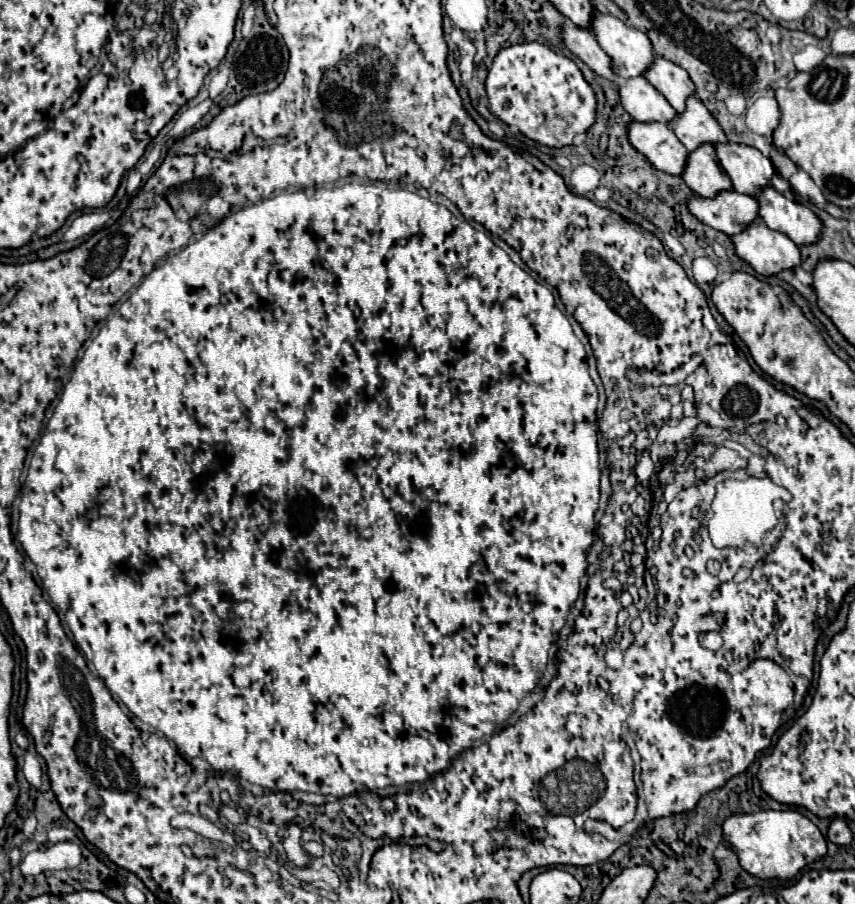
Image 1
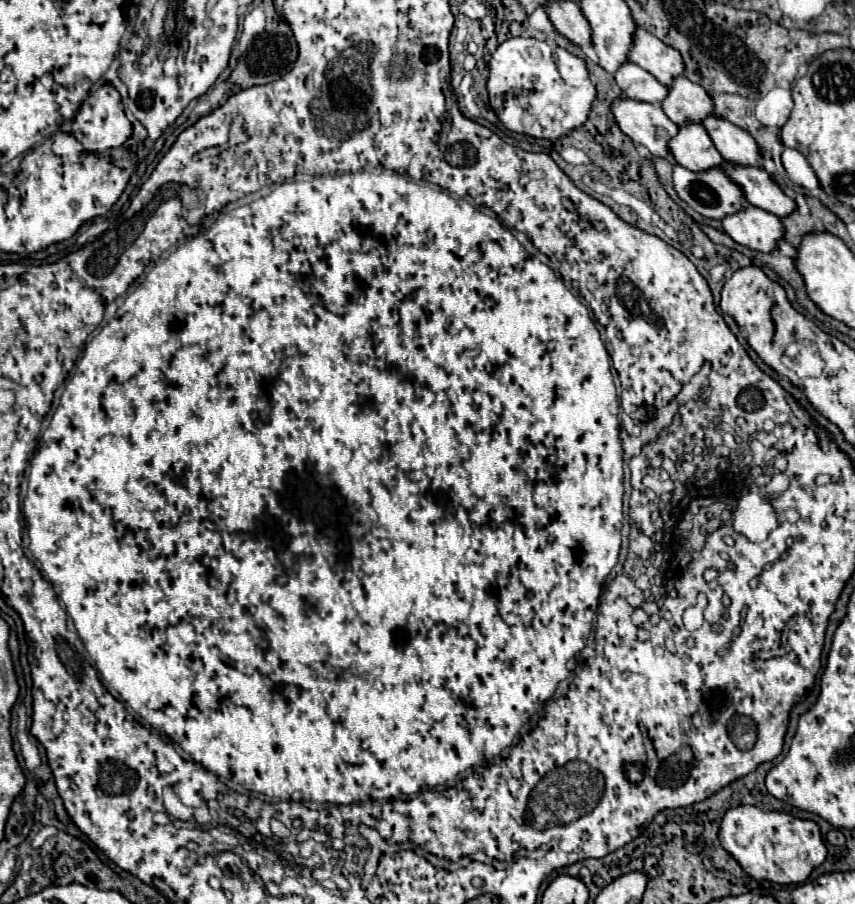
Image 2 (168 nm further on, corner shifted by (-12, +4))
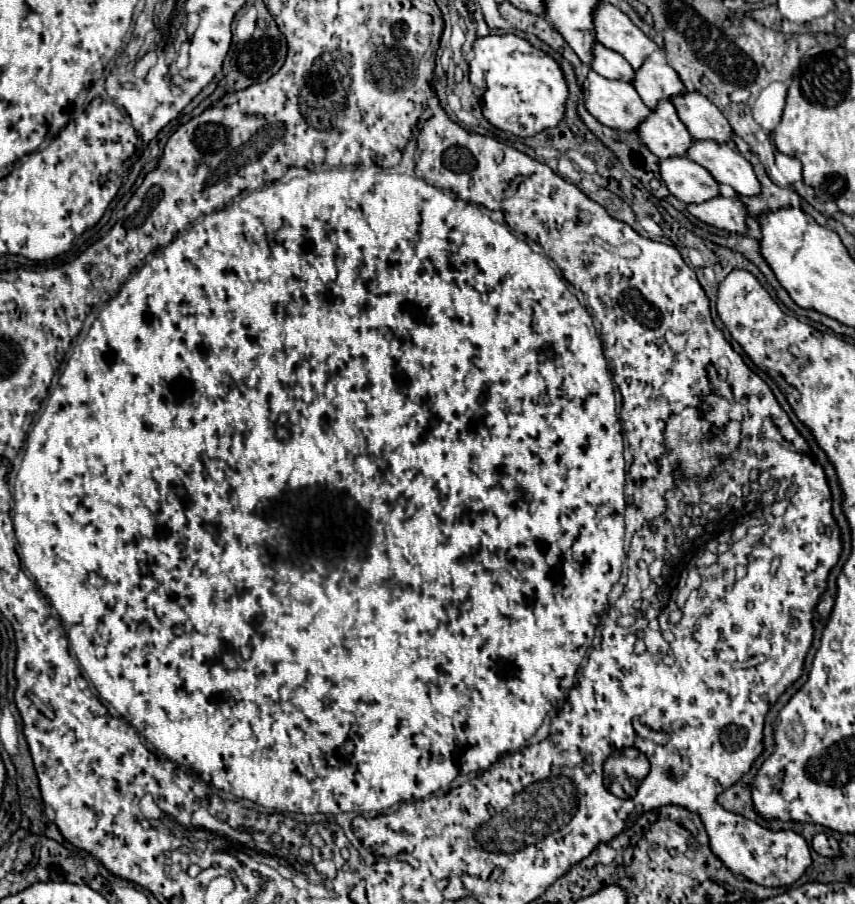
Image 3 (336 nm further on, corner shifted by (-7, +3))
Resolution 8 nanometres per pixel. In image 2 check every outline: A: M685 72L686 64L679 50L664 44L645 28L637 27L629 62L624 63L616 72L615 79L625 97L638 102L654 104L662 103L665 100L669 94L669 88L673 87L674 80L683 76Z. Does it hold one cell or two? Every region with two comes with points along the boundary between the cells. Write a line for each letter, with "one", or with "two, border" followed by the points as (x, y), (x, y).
A: two, border (629, 62), (632, 61), (643, 67), (668, 89)

